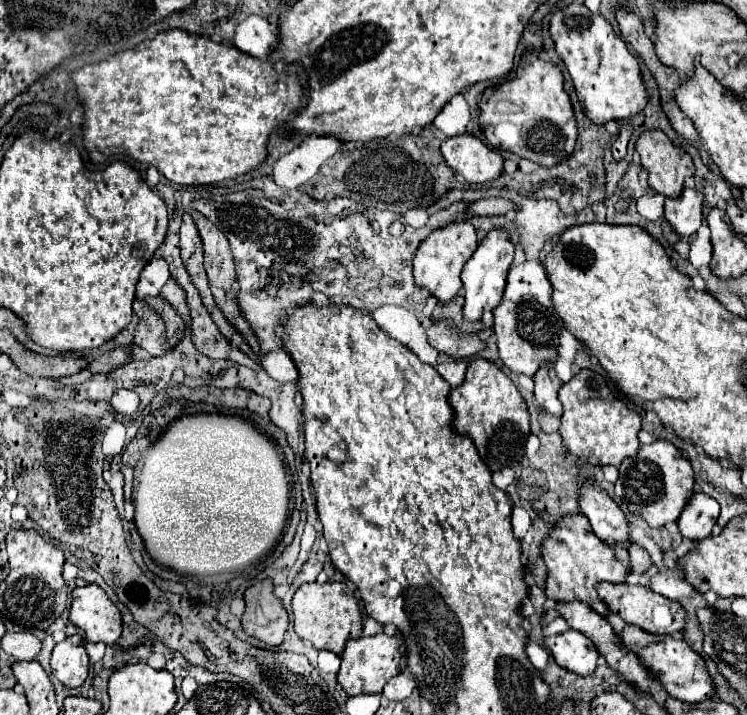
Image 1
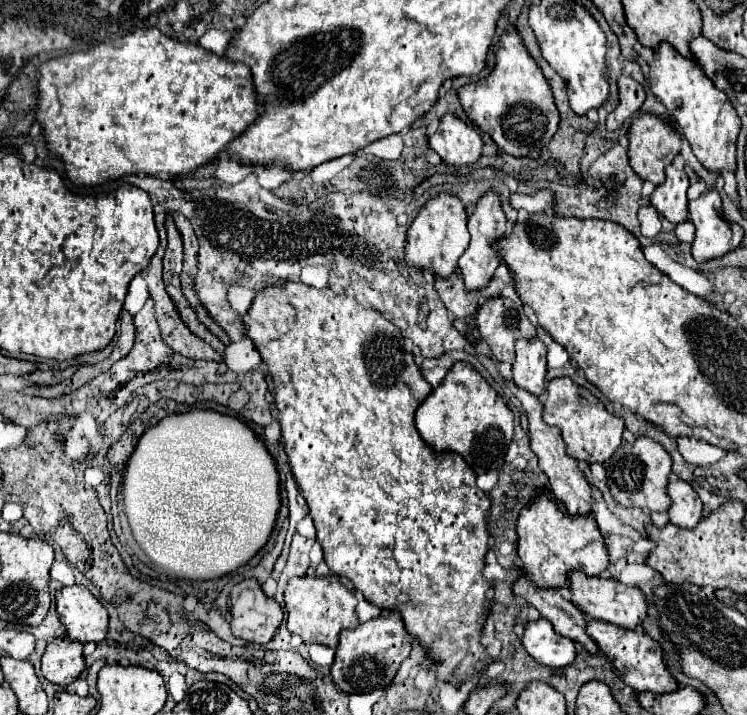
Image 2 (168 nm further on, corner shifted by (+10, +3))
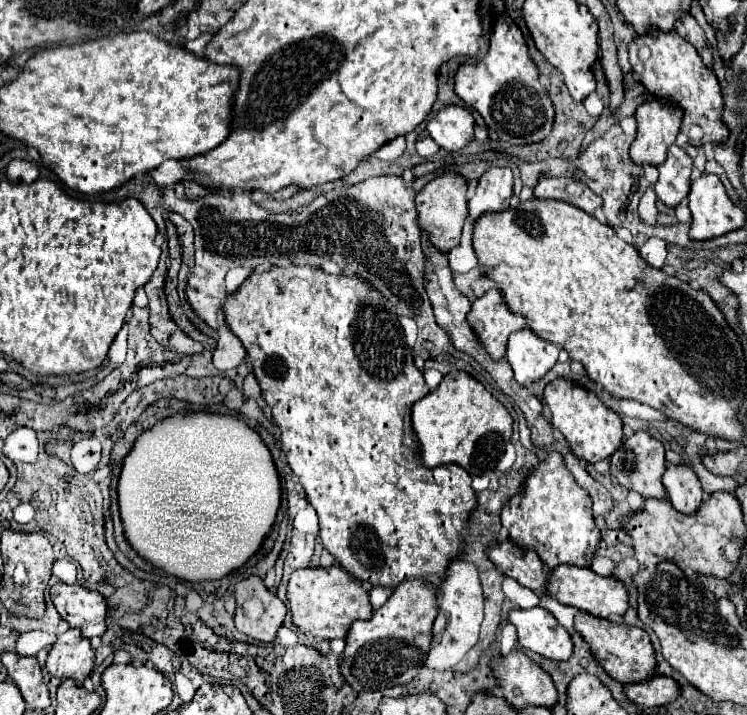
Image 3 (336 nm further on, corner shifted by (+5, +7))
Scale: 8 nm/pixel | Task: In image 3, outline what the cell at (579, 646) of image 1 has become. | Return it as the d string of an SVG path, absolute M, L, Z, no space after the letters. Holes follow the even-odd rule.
M545 608L511 610L509 622L517 628L521 648L551 660L567 660L573 654L573 642L567 630Z

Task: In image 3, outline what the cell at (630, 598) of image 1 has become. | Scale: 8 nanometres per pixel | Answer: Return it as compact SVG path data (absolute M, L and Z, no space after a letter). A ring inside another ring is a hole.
M561 564L557 568L551 568L549 580L547 580L547 594L551 598L559 600L561 604L573 606L577 610L589 612L589 614L599 616L599 618L619 618L619 616L625 614L625 610L629 606L627 604L629 594L627 594L625 586L619 580L615 580L611 576L605 578L605 576L595 574L589 568L571 566L571 564Z

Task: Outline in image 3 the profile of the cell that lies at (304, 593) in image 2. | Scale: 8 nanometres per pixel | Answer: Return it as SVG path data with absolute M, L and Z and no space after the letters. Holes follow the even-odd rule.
M337 564L329 568L319 566L293 572L287 586L287 602L293 624L317 640L345 638L355 620L369 620L373 616L369 592L357 580L353 580L345 568L339 568Z

